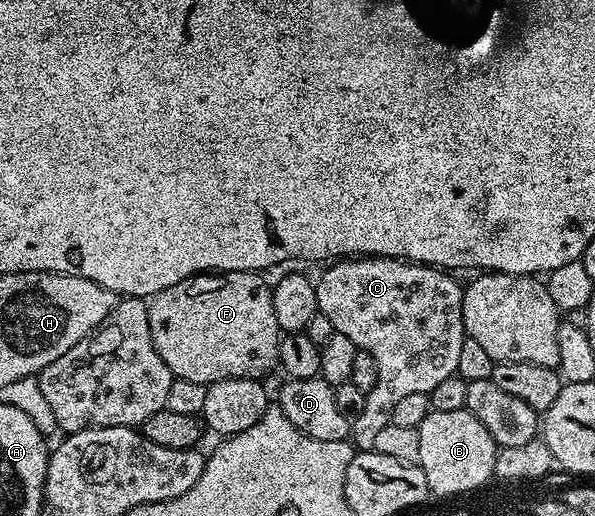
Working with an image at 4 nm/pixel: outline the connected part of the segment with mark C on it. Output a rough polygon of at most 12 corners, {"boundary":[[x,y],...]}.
{"boundary":[[334,261],[314,288],[378,380],[352,443],[456,374],[467,339],[451,272]]}

